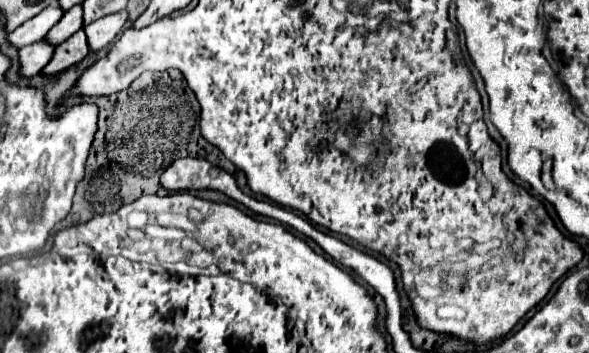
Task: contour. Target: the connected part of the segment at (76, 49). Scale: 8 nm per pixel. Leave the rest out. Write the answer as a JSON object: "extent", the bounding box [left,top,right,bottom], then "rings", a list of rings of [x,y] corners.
{"extent":[40,29,88,75],"rings":[[[80,29],[78,33],[74,33],[70,39],[66,39],[64,43],[60,43],[54,49],[52,59],[48,61],[48,65],[40,71],[42,75],[56,75],[66,71],[68,67],[80,63],[84,57],[88,55],[88,43],[86,43],[86,35]]]}

